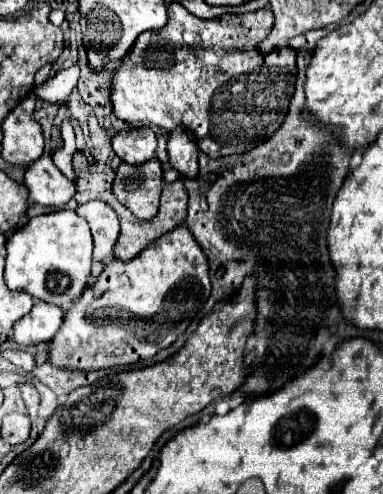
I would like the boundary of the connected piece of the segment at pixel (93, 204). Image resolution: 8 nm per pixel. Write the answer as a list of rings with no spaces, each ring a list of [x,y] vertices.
[[[91,200],[87,204],[77,206],[77,214],[89,222],[93,234],[93,262],[107,264],[113,256],[113,246],[119,238],[119,218],[111,206],[101,200]]]

